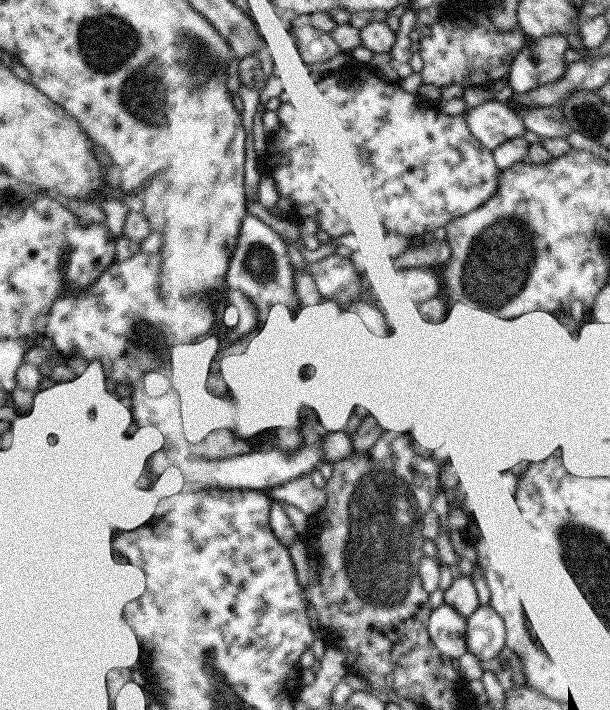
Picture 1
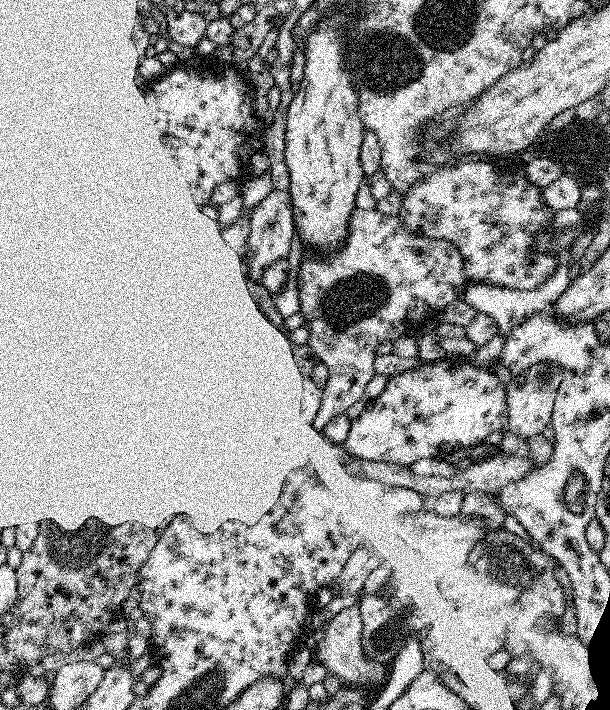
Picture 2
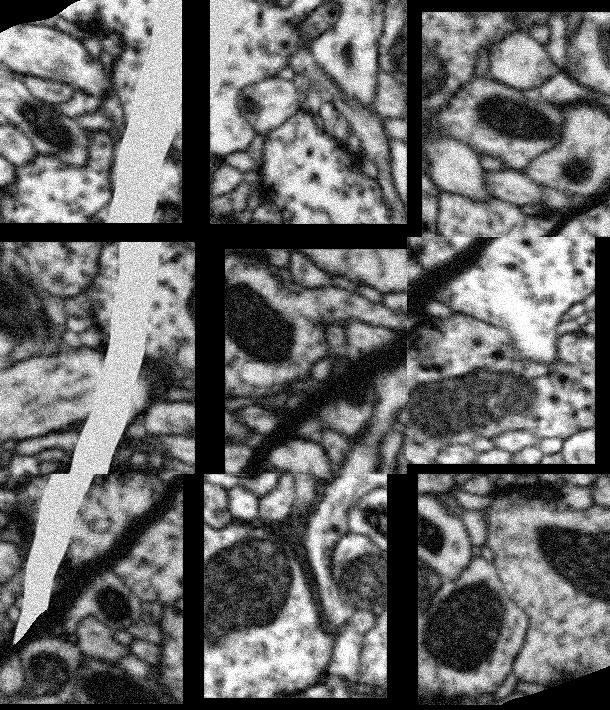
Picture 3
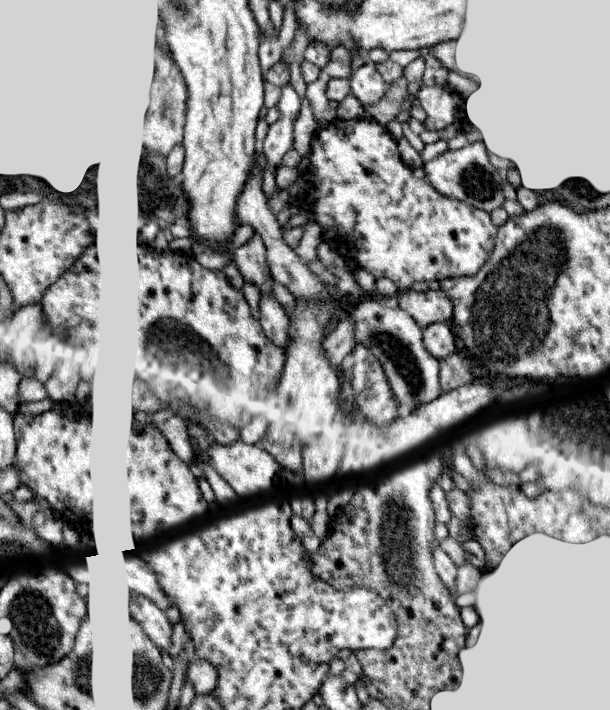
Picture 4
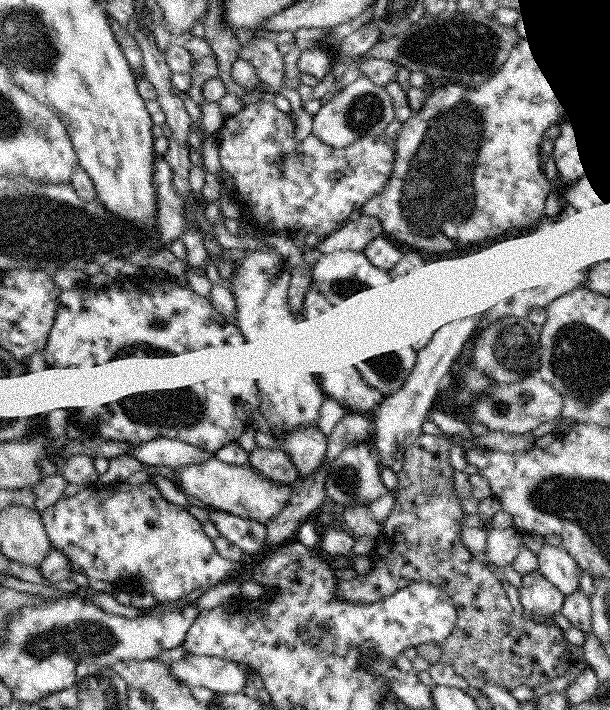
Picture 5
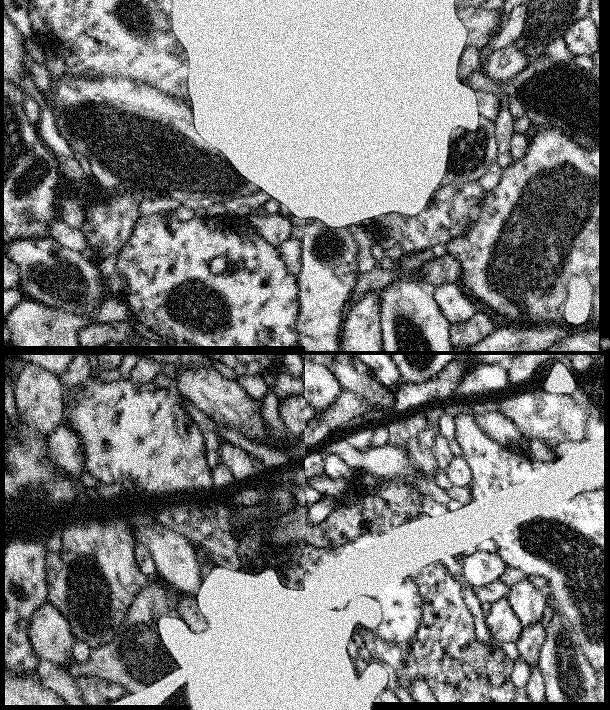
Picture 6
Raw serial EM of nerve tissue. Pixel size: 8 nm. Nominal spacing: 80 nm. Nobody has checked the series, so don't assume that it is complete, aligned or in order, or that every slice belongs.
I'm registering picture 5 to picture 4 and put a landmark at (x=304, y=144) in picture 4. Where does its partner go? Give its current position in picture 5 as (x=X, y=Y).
(x=204, y=150)

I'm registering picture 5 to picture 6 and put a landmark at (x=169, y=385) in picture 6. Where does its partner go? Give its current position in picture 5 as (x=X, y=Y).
(x=149, y=479)

